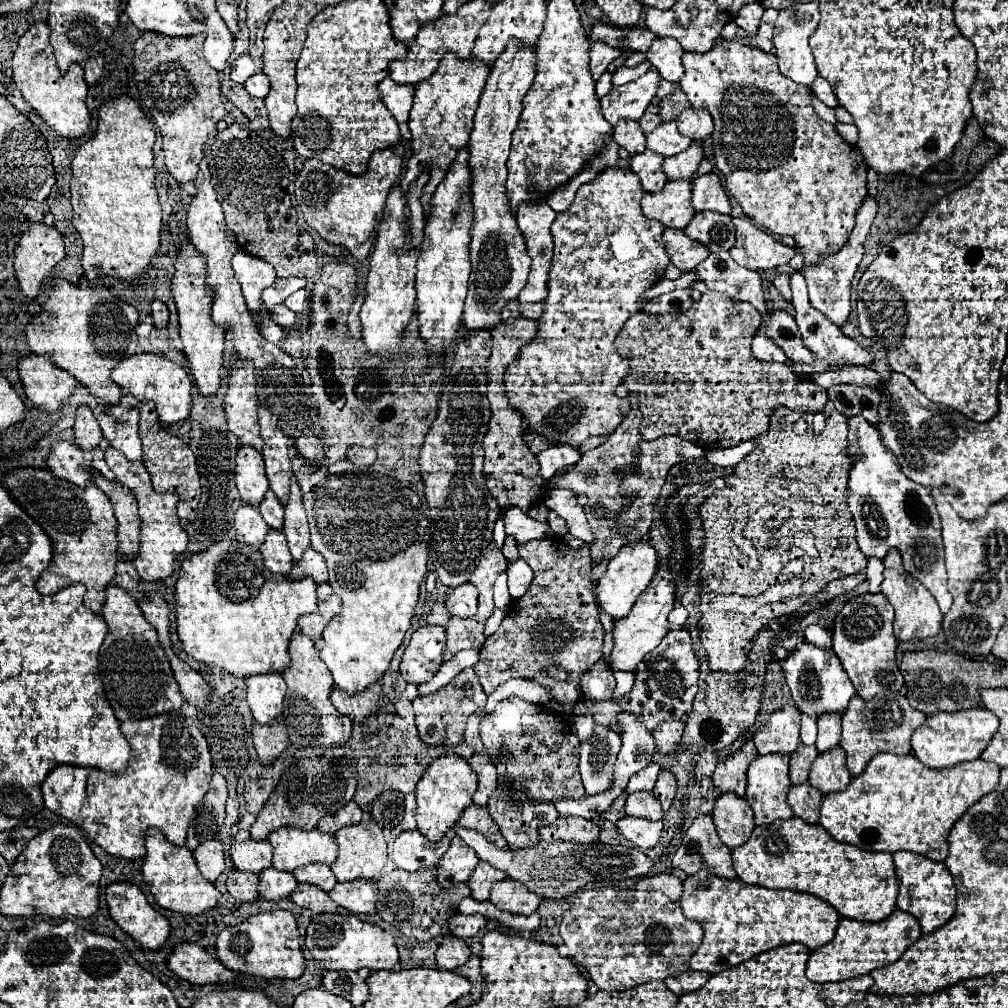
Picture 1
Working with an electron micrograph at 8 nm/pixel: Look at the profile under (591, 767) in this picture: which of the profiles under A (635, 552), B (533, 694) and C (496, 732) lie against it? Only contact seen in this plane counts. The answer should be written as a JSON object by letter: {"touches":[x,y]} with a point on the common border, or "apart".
{"A":"apart","B":"apart","C":{"touches":[579,770]}}

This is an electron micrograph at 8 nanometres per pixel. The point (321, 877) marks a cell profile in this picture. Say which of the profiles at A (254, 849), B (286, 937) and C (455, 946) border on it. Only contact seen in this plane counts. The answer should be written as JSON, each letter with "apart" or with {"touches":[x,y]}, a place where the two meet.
{"A":"apart","B":"apart","C":"apart"}

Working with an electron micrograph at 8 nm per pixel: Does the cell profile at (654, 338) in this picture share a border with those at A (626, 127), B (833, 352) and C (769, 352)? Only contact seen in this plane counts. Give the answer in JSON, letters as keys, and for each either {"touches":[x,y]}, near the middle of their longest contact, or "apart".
{"A":"apart","B":{"touches":[797,374]},"C":{"touches":[762,359]}}

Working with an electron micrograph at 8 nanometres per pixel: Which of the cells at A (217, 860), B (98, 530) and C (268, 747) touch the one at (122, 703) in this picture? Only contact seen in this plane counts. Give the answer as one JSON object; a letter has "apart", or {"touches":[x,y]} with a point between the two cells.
{"A":"apart","B":{"touches":[105,597]},"C":"apart"}

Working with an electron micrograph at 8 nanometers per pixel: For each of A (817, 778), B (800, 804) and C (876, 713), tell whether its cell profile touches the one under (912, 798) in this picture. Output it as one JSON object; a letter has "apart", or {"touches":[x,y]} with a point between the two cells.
{"A":{"touches":[841,790]},"B":{"touches":[820,808]},"C":{"touches":[880,753]}}

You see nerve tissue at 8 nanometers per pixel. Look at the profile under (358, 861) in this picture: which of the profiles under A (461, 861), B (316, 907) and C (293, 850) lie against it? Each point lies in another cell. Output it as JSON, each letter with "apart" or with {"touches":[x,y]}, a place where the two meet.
{"A":"apart","B":"apart","C":{"touches":[337,850]}}

